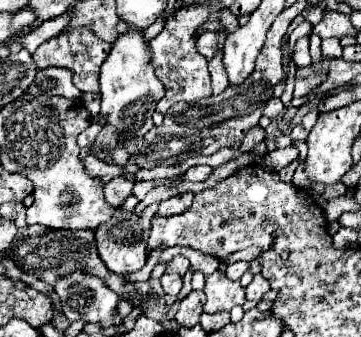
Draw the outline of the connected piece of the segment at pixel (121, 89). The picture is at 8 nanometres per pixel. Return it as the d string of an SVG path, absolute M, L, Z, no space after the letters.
M129 26L125 34L121 34L105 58L101 66L101 114L107 116L107 124L119 128L121 140L125 140L125 150L135 156L141 150L143 136L153 128L153 112L157 102L165 96L165 86L157 80L155 68L151 64L149 44L143 38L143 32Z

